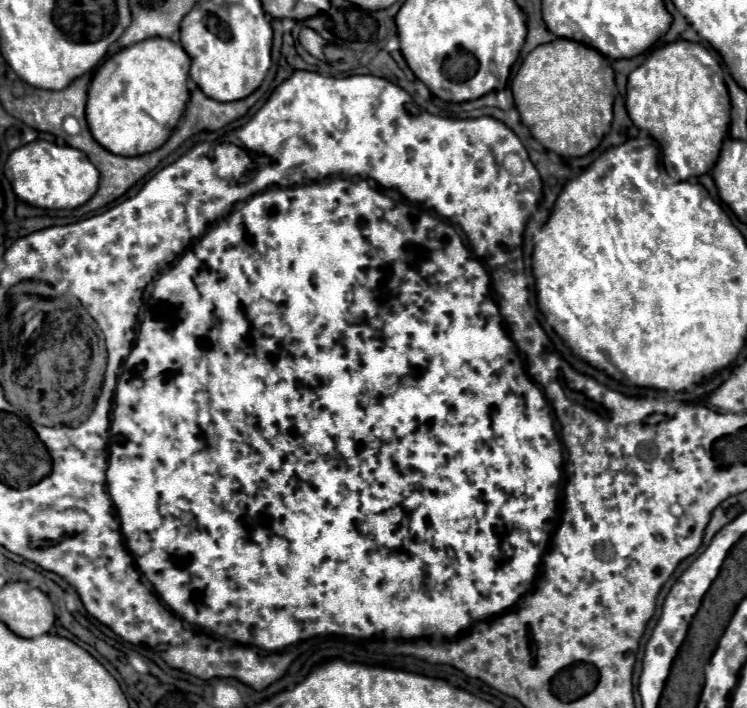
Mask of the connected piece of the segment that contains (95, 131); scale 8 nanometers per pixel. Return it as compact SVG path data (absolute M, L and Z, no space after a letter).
M162 37L144 39L132 47L126 47L106 59L92 77L86 103L86 119L92 137L110 153L116 155L144 155L158 149L178 125L186 103L190 99L190 90L186 87L189 80L190 59L178 43Z

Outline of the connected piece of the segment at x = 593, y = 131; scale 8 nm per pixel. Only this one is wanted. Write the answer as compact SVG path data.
M570 39L544 43L526 55L512 79L514 103L532 137L560 157L582 157L596 149L610 131L616 93L610 60L596 49Z

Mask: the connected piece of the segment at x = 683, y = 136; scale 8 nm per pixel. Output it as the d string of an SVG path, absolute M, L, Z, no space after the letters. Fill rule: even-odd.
M678 39L656 49L640 67L628 75L626 109L638 129L646 129L661 148L661 165L671 172L675 182L708 173L728 135L731 101L719 60L701 44Z

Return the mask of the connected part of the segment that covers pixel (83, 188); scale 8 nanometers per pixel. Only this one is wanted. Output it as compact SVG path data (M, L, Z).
M32 141L24 147L18 147L10 153L4 173L12 183L14 193L40 209L74 209L86 203L98 189L100 173L90 163L90 159L74 149L74 147L60 147L48 141Z

